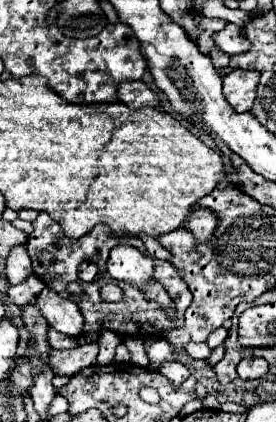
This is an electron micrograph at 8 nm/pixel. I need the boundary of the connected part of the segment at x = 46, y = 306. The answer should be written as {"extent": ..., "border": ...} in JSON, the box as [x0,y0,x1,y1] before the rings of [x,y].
{"extent":[36,286,84,338],"border":[[[46,286],[36,298],[36,306],[40,308],[40,312],[54,330],[72,338],[78,338],[82,334],[84,316],[76,302],[58,296],[52,288]]]}

